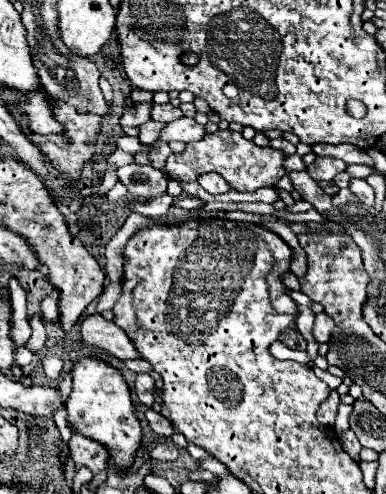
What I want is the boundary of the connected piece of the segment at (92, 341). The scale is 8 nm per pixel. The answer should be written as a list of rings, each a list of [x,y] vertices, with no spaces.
[[[91,314],[81,322],[81,338],[83,344],[97,346],[121,360],[135,360],[139,352],[133,348],[133,342],[127,334],[113,322],[105,320],[101,314]]]

